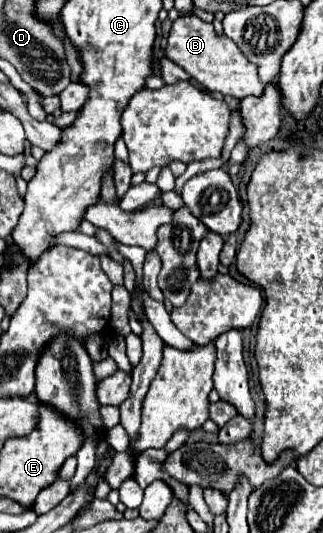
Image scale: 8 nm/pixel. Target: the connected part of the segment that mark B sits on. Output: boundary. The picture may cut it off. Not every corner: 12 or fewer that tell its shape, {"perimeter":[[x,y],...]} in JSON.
{"perimeter":[[175,20],[165,54],[211,92],[241,100],[265,84],[231,38]]}

